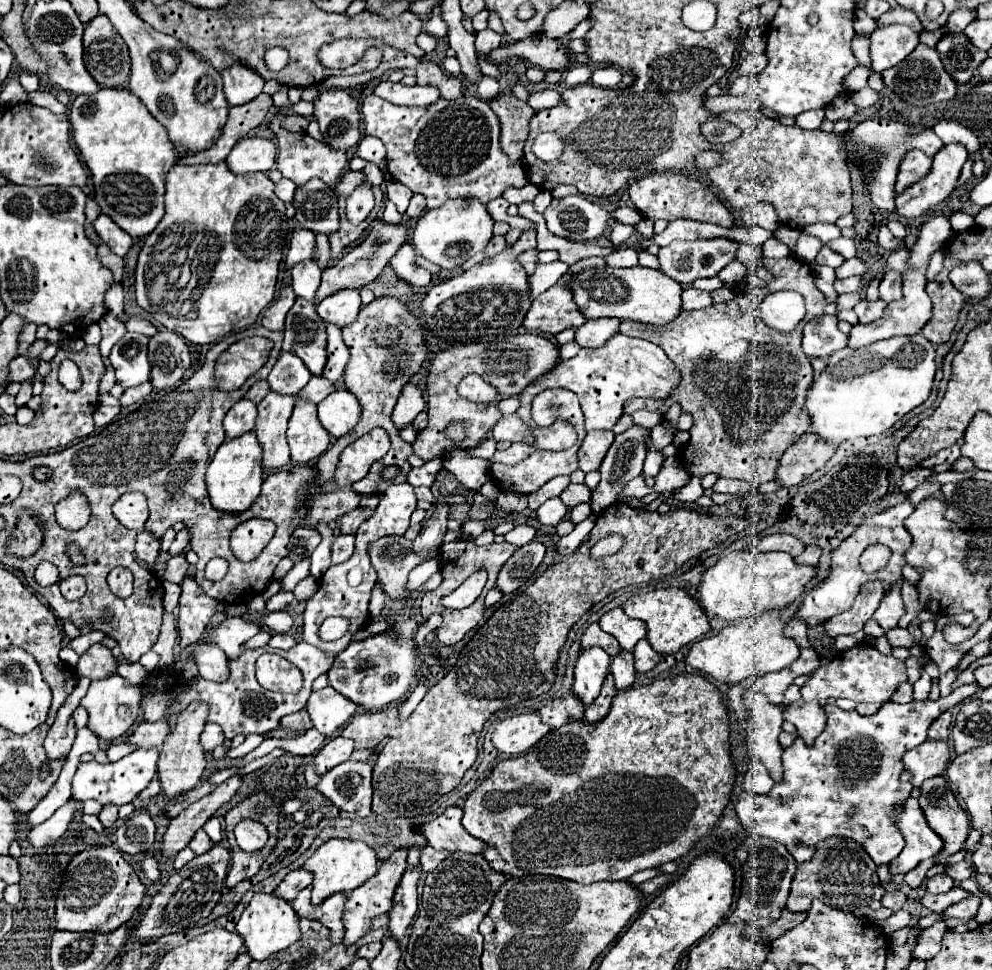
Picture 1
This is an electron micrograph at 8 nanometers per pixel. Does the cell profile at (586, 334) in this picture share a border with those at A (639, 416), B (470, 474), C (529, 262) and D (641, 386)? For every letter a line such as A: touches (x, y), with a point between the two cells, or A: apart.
A: apart
B: apart
C: apart
D: touches (601, 345)

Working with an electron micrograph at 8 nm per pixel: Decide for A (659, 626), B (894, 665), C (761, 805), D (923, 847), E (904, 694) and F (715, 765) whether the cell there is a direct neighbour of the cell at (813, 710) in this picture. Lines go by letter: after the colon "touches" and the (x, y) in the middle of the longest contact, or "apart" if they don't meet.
A: apart
B: touches (809, 701)
C: touches (820, 733)
D: apart
E: apart
F: apart

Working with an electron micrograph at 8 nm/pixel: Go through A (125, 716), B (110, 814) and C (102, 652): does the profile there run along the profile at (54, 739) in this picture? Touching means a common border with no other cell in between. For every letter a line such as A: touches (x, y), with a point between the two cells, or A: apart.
A: touches (85, 692)
B: apart
C: touches (85, 677)

